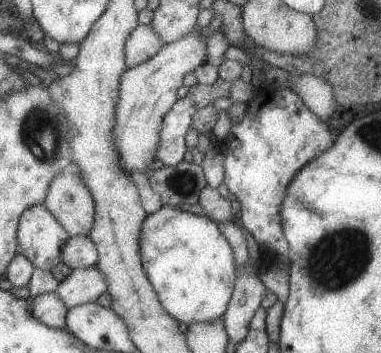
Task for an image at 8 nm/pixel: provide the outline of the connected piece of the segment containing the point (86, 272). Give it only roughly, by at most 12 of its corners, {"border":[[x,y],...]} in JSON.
{"border":[[91,265],[59,282],[67,309],[95,303],[108,291],[105,275]]}

